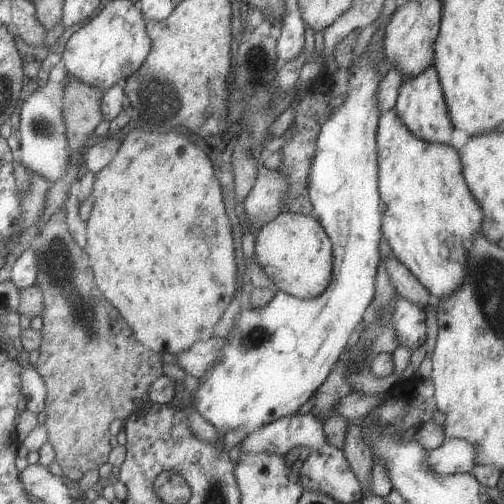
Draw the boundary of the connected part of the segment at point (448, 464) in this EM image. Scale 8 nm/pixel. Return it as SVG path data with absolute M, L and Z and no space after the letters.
M445 438L441 446L427 451L425 462L439 476L469 473L475 465L475 449L465 440Z

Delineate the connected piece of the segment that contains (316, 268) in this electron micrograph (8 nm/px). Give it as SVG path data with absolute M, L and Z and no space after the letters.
M282 212L265 222L254 236L254 257L276 291L283 291L298 299L319 296L331 282L331 241L312 215Z

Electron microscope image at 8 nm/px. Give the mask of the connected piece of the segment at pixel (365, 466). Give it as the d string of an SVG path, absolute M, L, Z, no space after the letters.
M353 421L347 426L343 438L343 452L347 464L357 482L359 482L362 493L370 492L371 487L369 482L371 480L371 466L373 454L369 450L369 446L363 442L362 428Z

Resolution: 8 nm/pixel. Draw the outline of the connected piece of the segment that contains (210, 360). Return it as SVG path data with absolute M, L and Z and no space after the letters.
M213 336L205 342L193 344L189 350L176 354L175 362L183 372L201 378L217 362L217 356L219 356L219 350L223 348L223 344L225 344L225 338Z

